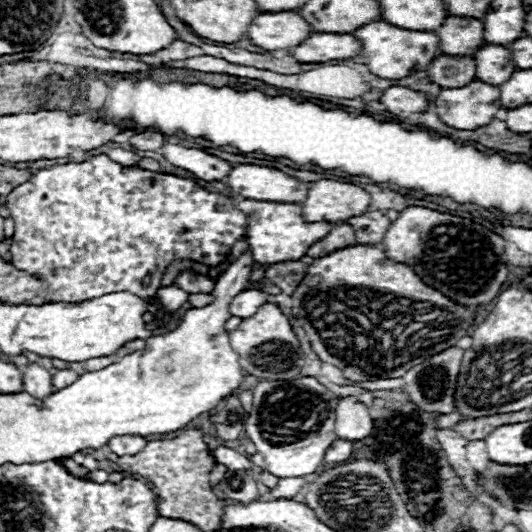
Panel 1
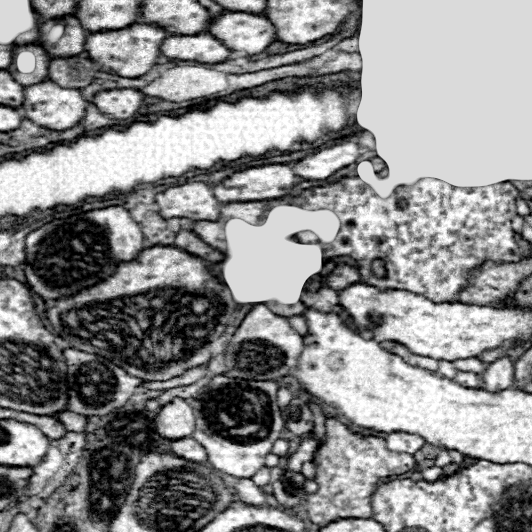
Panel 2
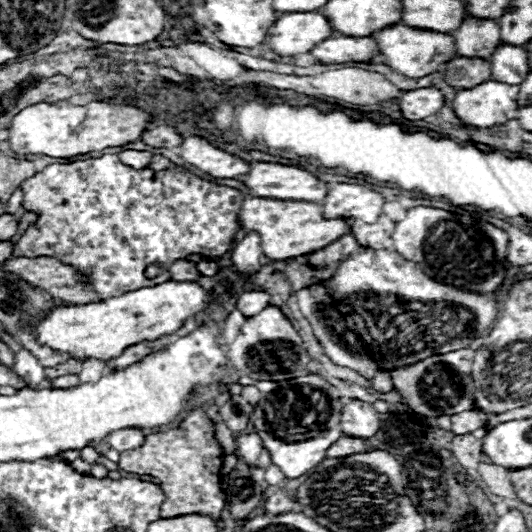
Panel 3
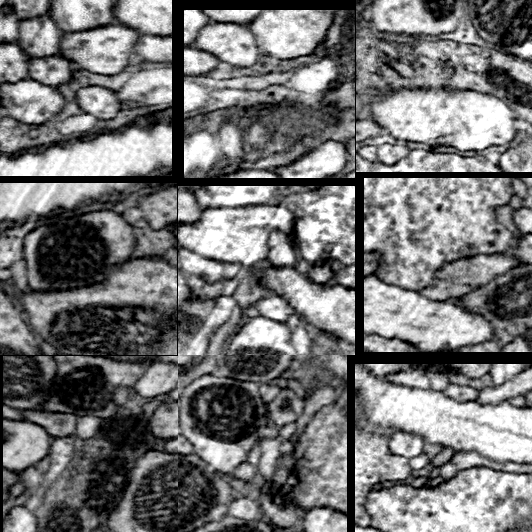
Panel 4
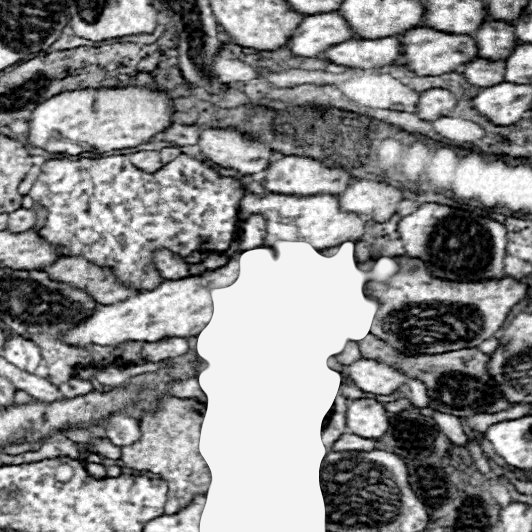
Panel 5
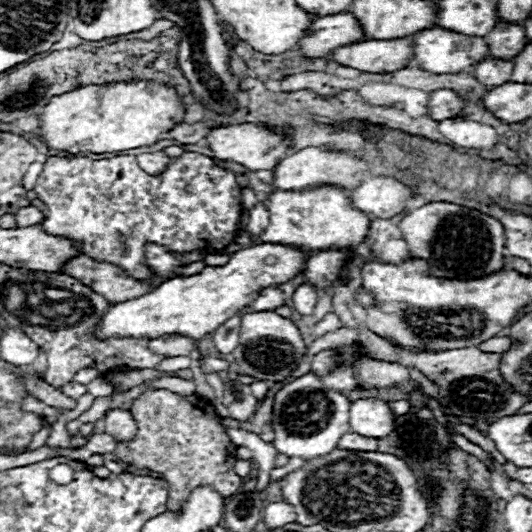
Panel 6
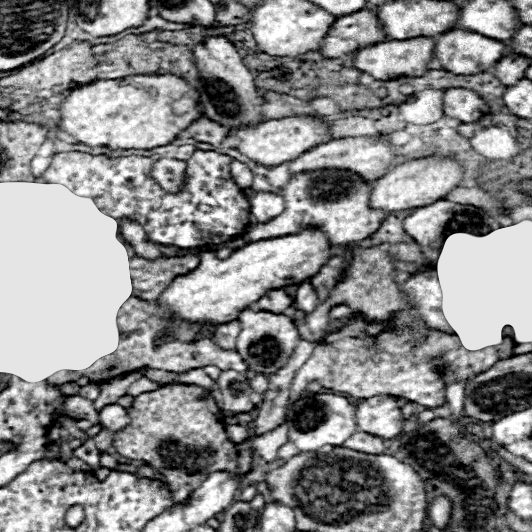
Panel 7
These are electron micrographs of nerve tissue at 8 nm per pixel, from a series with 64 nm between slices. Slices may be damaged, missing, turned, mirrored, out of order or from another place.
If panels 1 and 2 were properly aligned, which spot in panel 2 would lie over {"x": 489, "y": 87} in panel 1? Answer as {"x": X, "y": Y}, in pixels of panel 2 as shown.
{"x": 42, "y": 87}

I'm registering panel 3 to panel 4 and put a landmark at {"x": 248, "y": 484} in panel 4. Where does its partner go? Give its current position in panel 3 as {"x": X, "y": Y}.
{"x": 274, "y": 484}

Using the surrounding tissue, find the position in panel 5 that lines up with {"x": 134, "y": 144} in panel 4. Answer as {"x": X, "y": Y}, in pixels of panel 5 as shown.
{"x": 391, "y": 146}

